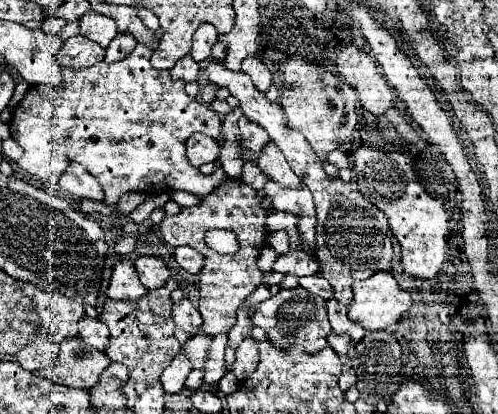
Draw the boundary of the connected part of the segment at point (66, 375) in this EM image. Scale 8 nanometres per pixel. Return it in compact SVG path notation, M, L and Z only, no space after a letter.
M69 337L69 339L63 339L61 351L55 363L41 369L39 373L49 381L55 381L67 387L91 389L97 383L101 371L109 363L111 361L107 359L107 355L91 347L83 337Z

